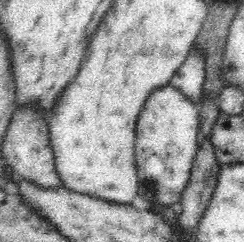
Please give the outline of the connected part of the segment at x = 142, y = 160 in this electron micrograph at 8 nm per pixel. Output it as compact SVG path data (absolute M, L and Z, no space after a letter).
M171 83L149 94L135 122L135 158L138 194L157 210L181 199L199 147L199 105L191 102Z

